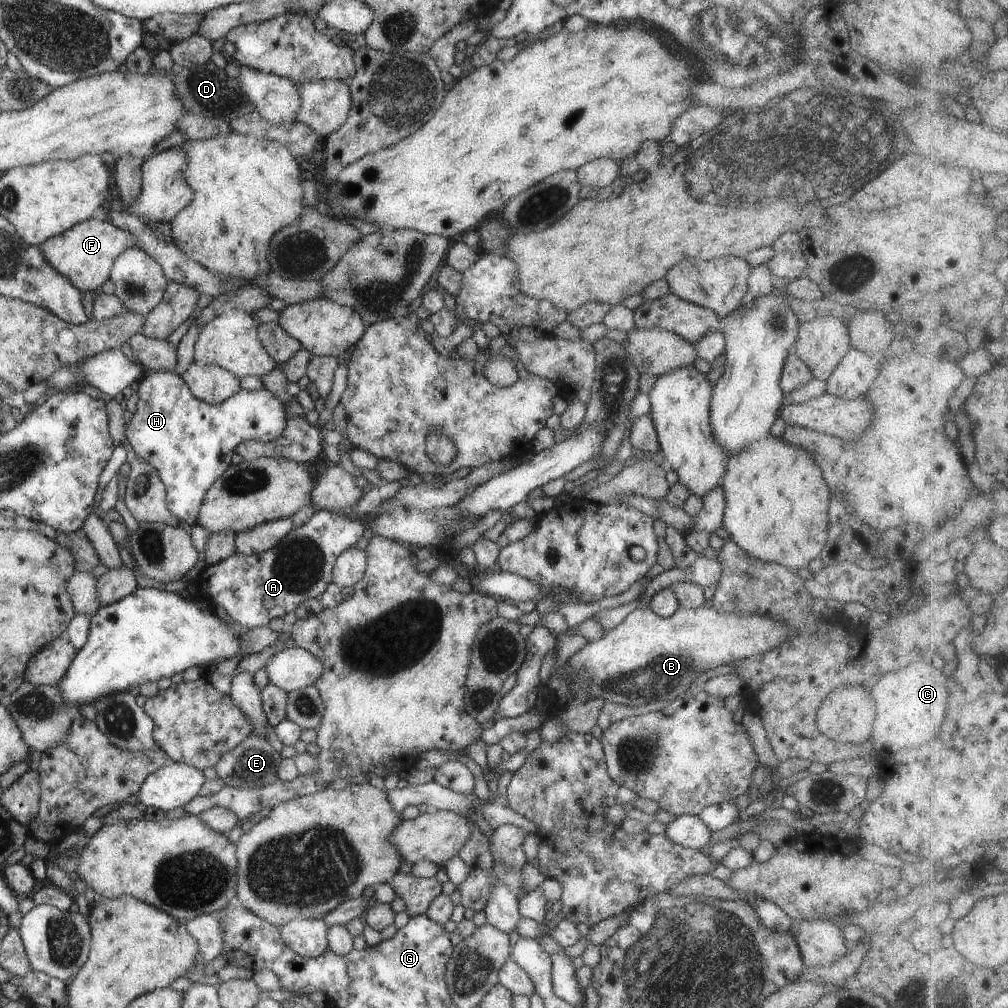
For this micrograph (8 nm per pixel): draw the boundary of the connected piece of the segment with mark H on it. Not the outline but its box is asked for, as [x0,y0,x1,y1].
[125,371,288,526]

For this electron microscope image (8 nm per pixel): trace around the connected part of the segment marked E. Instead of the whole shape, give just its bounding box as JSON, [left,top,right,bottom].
[215,734,280,788]

